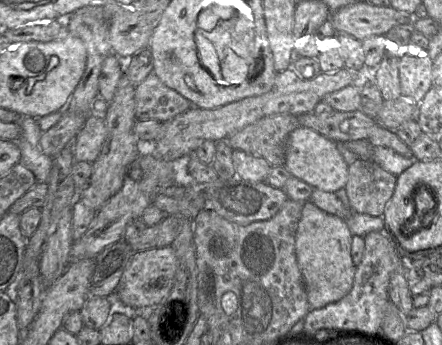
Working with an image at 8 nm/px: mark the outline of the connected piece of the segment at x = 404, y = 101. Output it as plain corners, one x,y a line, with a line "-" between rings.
400,94
391,100
384,100
377,114
377,121
390,130
398,130
398,127
410,119
418,119
419,101
411,95

